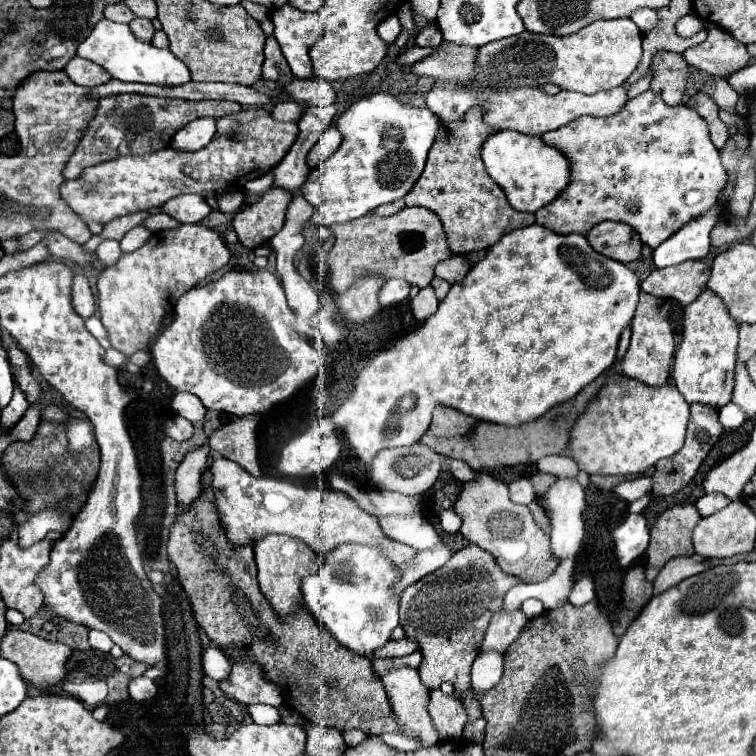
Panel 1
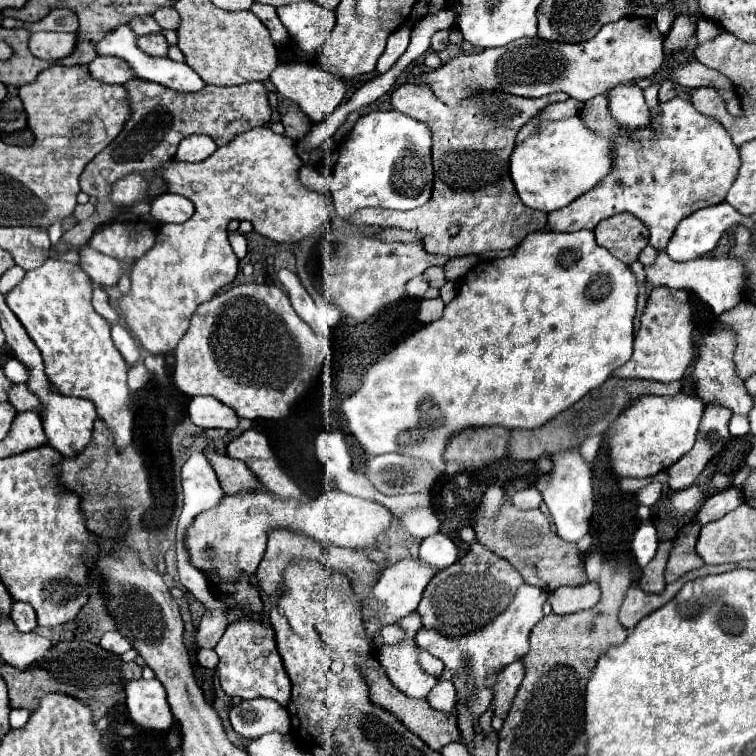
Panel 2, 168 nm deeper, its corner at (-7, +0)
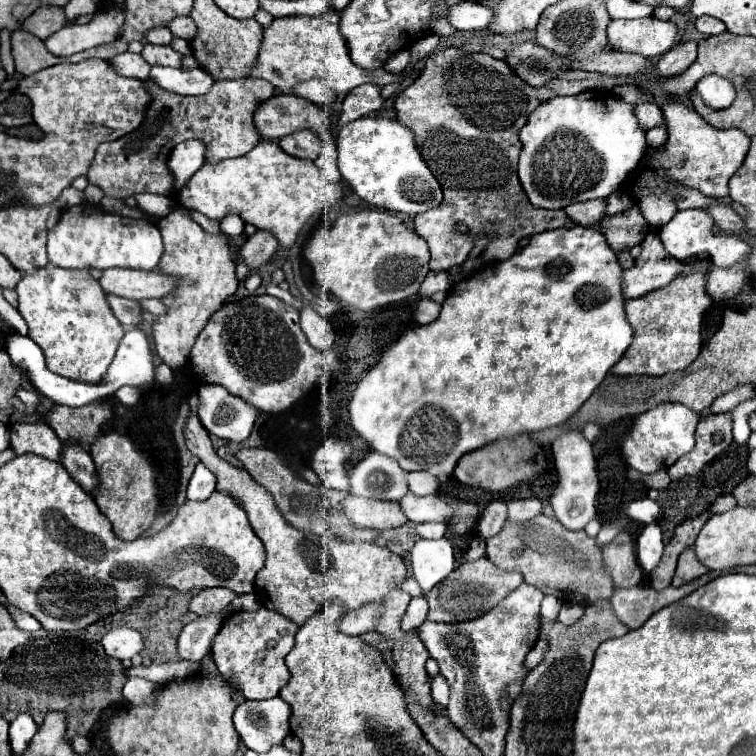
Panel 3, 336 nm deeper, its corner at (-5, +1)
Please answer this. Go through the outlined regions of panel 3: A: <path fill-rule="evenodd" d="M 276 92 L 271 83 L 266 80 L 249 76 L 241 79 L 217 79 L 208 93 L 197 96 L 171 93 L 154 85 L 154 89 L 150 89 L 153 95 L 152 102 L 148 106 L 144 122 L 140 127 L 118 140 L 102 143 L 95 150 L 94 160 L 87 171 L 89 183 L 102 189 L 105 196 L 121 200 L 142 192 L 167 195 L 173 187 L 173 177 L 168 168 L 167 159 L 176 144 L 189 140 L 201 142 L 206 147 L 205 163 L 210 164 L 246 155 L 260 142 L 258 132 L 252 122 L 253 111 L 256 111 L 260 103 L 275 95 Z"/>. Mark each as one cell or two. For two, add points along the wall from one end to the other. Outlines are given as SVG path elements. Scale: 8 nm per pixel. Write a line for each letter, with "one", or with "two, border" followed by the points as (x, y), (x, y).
A: one

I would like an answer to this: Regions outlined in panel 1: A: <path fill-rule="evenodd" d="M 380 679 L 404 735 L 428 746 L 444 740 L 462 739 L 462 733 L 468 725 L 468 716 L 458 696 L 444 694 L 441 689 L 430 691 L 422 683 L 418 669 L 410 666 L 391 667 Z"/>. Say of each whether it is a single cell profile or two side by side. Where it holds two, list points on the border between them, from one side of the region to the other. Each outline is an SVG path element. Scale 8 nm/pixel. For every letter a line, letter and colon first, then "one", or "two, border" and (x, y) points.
A: two, border (430, 691), (426, 707), (432, 725), (440, 740)

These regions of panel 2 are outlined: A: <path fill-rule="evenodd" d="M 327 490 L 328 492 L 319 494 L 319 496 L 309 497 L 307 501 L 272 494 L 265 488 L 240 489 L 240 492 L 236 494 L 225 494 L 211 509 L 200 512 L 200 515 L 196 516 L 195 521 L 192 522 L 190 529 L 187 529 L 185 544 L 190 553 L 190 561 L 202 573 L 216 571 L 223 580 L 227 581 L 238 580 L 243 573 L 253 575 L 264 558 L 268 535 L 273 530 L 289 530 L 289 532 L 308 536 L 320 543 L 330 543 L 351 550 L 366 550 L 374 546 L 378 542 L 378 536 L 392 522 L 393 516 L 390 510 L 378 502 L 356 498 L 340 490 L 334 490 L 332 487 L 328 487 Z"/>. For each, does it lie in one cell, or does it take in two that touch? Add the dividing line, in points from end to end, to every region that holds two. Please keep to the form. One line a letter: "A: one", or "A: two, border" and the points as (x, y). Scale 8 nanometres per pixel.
A: one

